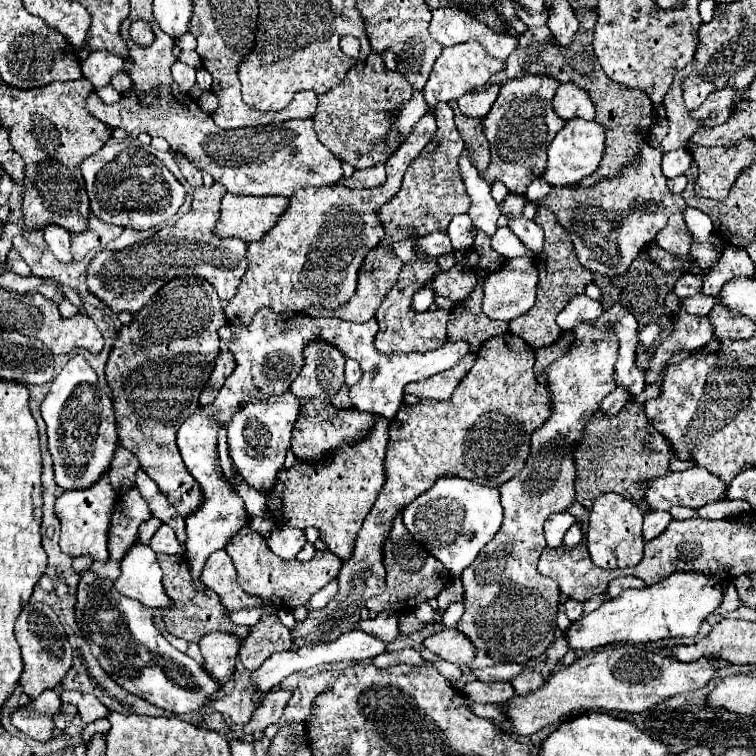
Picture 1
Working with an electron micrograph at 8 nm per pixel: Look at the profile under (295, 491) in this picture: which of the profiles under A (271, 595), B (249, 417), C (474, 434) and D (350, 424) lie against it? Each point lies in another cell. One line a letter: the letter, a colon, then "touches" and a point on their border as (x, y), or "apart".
A: touches (336, 555)
B: touches (274, 479)
C: touches (377, 494)
D: touches (338, 445)

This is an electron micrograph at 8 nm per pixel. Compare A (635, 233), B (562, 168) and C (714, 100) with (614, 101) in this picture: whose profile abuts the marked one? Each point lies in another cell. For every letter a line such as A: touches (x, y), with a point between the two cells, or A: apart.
A: touches (619, 170)
B: touches (604, 153)
C: apart

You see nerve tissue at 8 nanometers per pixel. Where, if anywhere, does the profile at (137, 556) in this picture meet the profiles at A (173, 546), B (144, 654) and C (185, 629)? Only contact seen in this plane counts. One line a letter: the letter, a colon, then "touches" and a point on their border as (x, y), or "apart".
A: touches (153, 549)
B: touches (131, 598)
C: touches (163, 586)

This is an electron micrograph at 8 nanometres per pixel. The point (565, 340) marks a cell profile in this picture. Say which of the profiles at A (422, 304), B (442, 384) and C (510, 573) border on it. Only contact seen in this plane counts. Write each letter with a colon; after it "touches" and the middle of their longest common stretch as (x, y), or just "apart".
A: apart
B: apart
C: touches (559, 358)

